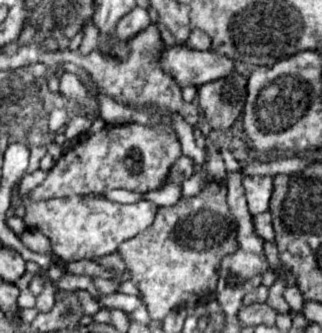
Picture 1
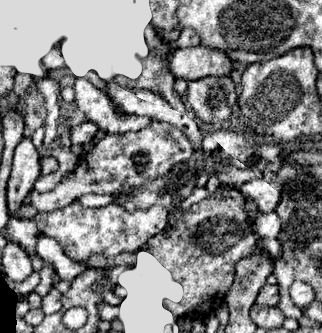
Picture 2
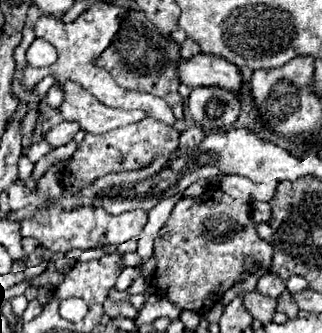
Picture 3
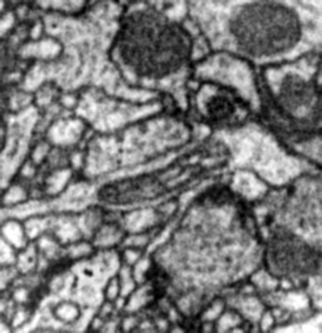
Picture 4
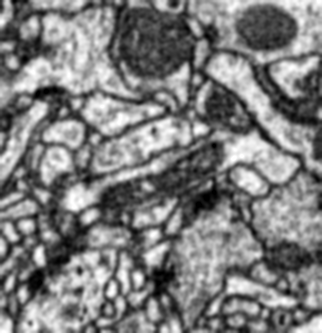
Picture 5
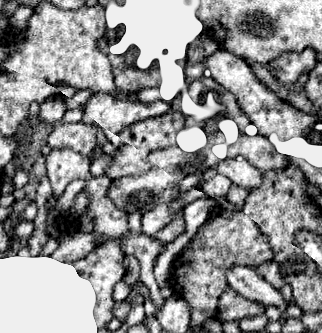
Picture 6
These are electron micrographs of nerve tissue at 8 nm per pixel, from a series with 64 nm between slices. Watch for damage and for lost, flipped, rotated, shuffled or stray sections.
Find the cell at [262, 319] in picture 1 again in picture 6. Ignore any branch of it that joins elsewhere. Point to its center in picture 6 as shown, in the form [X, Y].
[232, 308]

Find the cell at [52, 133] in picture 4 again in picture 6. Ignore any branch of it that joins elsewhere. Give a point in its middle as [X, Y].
[82, 138]

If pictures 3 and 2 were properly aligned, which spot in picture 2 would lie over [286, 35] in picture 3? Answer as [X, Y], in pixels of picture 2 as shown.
[284, 28]

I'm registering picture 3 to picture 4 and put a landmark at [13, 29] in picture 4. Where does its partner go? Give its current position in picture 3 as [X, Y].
[5, 32]

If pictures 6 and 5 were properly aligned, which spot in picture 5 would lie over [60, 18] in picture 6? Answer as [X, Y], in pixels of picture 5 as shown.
[67, 22]

